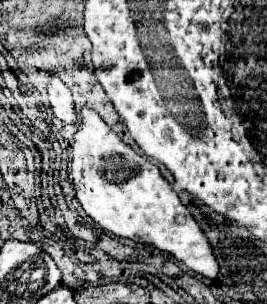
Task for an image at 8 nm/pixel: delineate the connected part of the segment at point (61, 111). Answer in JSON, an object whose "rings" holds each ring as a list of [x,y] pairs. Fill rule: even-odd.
{"rings":[[[51,79],[49,81],[47,95],[49,95],[49,107],[53,109],[53,115],[57,119],[61,119],[63,123],[75,123],[77,121],[71,91],[61,79]]]}

